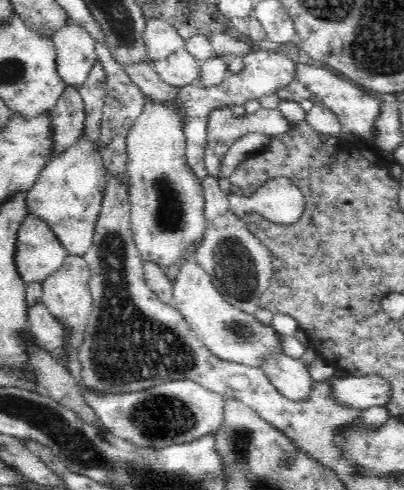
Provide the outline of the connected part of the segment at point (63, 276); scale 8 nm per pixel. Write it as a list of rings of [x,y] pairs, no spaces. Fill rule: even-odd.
[[[68,255],[63,266],[42,280],[41,302],[49,309],[49,313],[65,327],[65,342],[61,346],[62,354],[56,362],[60,362],[67,369],[69,358],[80,350],[83,344],[85,331],[89,322],[89,315],[92,313],[92,294],[89,284],[89,267],[85,259],[80,256]]]

